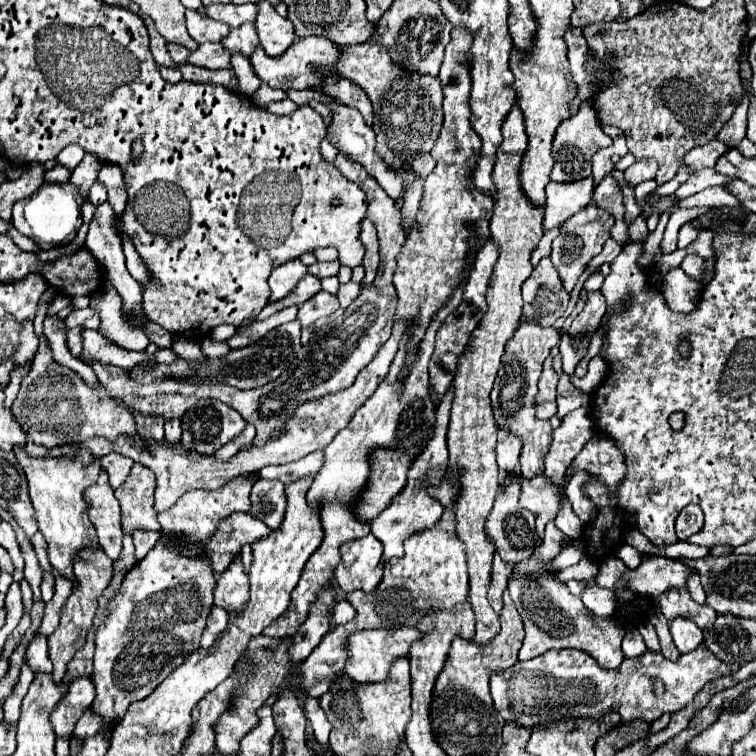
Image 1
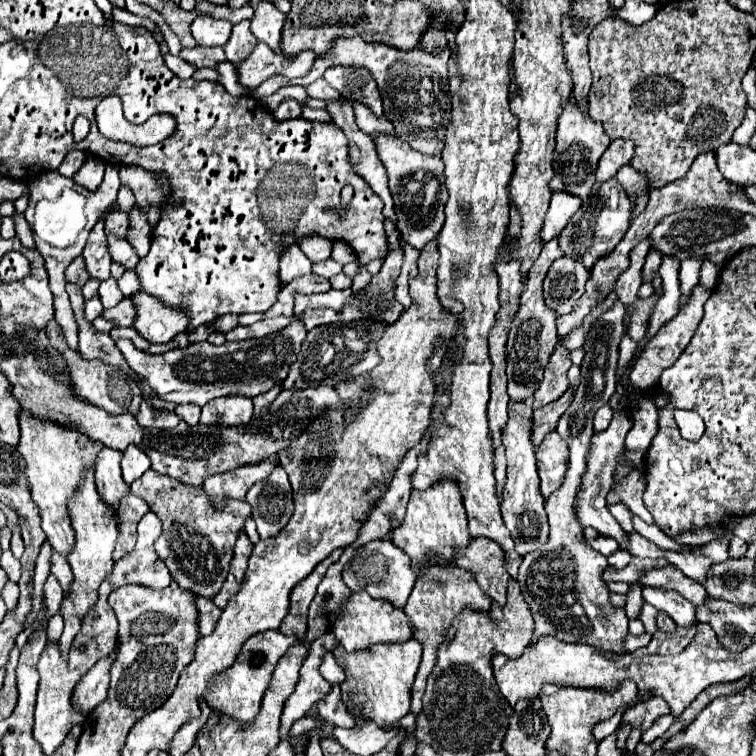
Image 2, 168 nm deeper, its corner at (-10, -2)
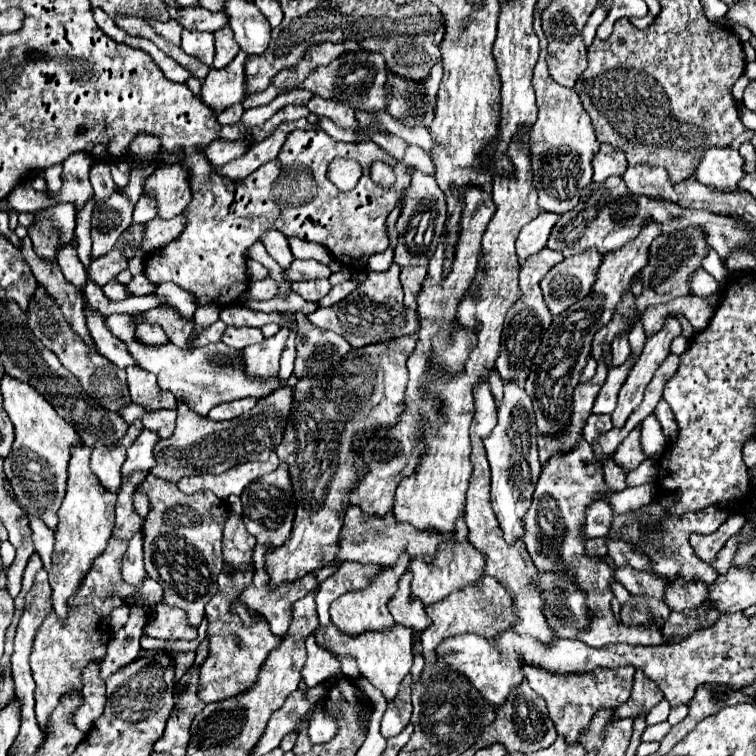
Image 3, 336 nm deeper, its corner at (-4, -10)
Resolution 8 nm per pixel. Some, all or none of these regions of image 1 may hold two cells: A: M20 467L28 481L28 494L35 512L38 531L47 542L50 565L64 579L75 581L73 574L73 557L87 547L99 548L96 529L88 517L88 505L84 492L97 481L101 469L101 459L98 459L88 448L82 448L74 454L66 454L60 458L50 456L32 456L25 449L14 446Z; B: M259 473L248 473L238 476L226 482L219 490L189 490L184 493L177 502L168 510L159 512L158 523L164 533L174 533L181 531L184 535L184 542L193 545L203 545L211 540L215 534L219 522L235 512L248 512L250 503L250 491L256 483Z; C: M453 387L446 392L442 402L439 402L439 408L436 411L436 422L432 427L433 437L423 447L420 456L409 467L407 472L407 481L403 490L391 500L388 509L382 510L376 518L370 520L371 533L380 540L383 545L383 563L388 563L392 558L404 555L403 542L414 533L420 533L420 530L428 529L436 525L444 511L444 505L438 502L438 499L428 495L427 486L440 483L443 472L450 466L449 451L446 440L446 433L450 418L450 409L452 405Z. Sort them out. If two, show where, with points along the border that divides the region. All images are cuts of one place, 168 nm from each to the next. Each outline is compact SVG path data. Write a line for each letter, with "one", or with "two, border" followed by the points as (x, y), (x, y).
A: one
B: one
C: one

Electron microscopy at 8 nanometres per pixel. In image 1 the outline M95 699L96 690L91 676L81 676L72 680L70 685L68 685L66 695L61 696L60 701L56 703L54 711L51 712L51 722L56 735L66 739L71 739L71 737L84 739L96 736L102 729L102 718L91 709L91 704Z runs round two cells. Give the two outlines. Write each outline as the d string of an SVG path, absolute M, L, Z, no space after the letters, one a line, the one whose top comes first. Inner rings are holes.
M81 676L68 685L65 696L61 696L51 712L51 722L57 736L73 737L73 731L84 711L91 709L96 699L96 690L91 676Z
M92 709L84 711L84 715L80 717L73 731L73 737L84 739L86 737L96 736L102 729L102 718L99 714L95 714Z

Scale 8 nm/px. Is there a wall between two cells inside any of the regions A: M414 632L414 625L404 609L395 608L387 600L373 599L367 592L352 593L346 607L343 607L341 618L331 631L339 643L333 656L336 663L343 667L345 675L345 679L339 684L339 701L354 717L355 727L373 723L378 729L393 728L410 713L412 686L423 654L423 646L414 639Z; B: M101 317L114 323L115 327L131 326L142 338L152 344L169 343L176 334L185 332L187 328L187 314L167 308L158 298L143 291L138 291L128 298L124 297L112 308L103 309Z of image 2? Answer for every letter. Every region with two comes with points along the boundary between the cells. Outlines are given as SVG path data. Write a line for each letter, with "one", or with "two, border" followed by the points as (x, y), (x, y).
A: two, border (412, 637), (401, 643), (375, 645), (368, 651), (348, 652), (339, 644)
B: two, border (128, 298), (134, 311), (132, 325)

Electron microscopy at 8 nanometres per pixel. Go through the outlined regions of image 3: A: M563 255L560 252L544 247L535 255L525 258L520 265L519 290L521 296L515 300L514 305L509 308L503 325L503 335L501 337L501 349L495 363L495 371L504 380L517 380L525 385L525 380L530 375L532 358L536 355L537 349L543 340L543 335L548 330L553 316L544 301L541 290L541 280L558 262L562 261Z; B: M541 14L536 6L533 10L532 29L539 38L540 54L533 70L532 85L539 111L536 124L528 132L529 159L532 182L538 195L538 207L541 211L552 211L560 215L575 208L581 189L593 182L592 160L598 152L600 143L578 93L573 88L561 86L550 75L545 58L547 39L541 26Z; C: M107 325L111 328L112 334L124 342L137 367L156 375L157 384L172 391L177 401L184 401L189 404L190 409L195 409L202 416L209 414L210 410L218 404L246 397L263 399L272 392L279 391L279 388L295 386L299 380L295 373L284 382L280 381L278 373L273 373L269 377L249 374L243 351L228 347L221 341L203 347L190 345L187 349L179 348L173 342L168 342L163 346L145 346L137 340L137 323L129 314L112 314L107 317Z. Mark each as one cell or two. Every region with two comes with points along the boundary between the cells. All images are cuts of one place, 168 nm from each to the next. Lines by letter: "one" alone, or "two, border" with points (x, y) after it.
A: one
B: one
C: one

